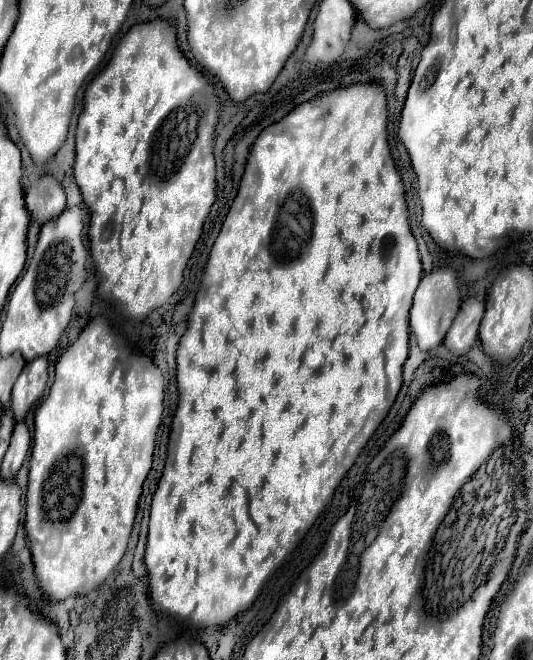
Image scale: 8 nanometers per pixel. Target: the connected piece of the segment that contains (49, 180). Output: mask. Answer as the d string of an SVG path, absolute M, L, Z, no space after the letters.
M44 175L26 193L26 209L30 211L30 219L40 225L58 217L66 209L62 185L52 175Z

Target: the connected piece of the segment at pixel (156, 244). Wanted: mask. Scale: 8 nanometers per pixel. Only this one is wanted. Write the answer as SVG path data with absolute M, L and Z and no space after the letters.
M154 19L150 23L134 25L118 43L110 63L106 69L92 79L92 83L86 89L84 95L84 111L78 117L78 133L76 133L76 165L74 165L74 177L82 191L84 203L90 209L90 253L96 267L98 277L98 297L118 303L130 317L144 317L158 307L162 307L182 285L184 269L188 265L188 259L192 257L192 251L200 239L204 221L210 213L210 207L216 199L216 179L214 179L214 125L218 121L218 97L214 95L212 85L190 67L188 59L180 53L176 43L176 29L170 21Z

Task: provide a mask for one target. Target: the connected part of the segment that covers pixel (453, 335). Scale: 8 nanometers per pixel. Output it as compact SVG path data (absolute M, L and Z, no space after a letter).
M470 297L462 303L450 331L446 333L444 345L454 355L464 355L478 341L478 327L484 315L484 301Z

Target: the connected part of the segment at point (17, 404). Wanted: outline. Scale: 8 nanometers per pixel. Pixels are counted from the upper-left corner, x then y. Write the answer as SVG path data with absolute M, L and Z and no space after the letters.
M38 357L32 363L26 363L12 389L12 413L16 421L24 421L30 407L42 399L48 385L48 359Z

